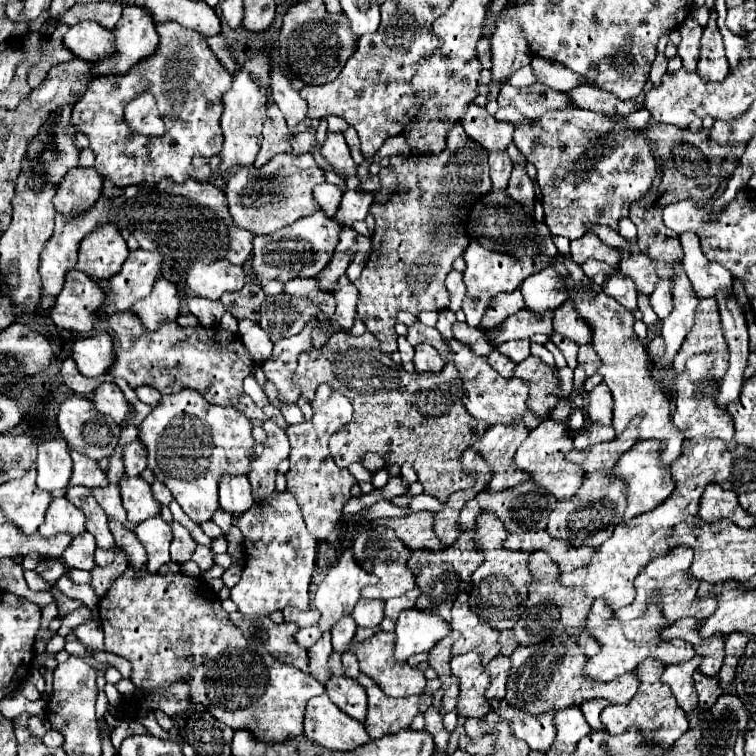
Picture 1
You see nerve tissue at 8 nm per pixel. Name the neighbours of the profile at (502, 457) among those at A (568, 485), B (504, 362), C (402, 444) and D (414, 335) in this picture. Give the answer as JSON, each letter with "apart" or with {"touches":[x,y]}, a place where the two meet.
{"A":{"touches":[514,461]},"B":"apart","C":{"touches":[479,437]},"D":{"touches":[512,424]}}

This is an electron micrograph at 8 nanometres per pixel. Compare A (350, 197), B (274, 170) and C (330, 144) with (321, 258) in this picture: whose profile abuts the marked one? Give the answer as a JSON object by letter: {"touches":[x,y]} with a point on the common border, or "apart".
{"A":{"touches":[338,222]},"B":{"touches":[287,225]},"C":"apart"}

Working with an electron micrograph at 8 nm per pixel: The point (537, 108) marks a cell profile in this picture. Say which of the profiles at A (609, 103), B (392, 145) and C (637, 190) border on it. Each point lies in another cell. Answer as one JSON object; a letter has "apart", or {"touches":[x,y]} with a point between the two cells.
{"A":{"touches":[568,98]},"B":"apart","C":{"touches":[530,119]}}

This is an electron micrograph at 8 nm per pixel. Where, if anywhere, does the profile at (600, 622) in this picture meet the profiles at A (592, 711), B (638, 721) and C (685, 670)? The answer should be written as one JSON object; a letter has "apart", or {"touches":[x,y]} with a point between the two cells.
{"A":"apart","B":{"touches":[649,658]},"C":{"touches":[680,662]}}

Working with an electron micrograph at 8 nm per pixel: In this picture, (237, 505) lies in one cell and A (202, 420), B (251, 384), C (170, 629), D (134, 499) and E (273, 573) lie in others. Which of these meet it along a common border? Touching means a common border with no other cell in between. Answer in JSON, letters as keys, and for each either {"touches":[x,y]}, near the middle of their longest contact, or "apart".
{"A":{"touches":[220,481]},"B":"apart","C":"apart","D":"apart","E":{"touches":[244,511]}}

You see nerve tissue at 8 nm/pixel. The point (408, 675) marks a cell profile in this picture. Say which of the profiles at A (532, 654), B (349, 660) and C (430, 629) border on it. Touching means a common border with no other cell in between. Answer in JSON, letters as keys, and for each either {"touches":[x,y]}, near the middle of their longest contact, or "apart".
{"A":"apart","B":{"touches":[357,659]},"C":{"touches":[393,651]}}

